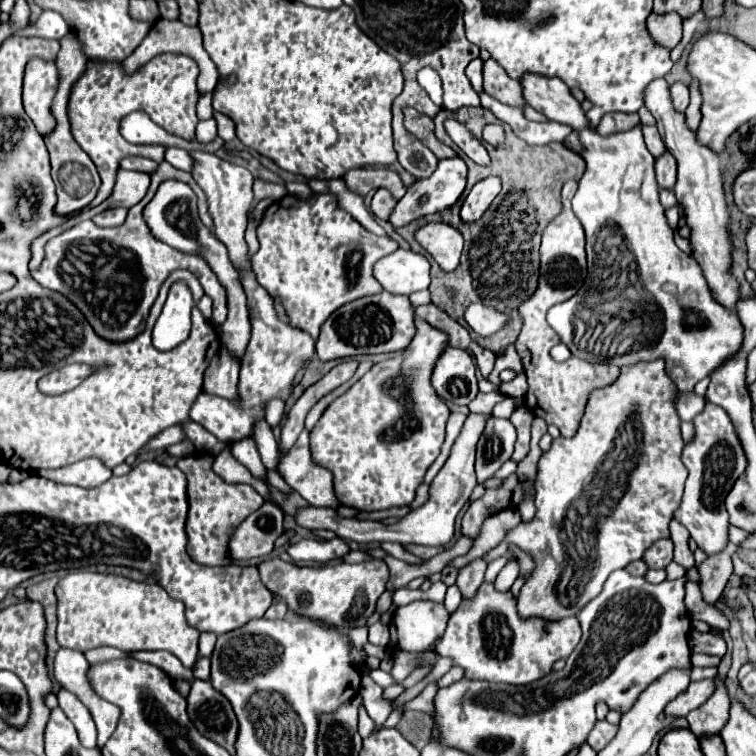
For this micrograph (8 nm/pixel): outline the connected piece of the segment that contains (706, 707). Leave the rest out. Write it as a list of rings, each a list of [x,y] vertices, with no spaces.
[[[716,676],[714,678],[714,694],[696,710],[692,710],[686,720],[690,724],[690,730],[696,736],[704,734],[718,734],[724,724],[728,722],[728,708],[730,708],[730,698],[726,690],[726,682]]]

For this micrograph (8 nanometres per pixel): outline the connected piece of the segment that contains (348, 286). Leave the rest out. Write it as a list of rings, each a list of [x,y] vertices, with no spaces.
[[[314,194],[310,200],[284,196],[264,214],[256,230],[260,250],[252,258],[258,282],[282,300],[292,326],[308,332],[314,340],[324,320],[350,300],[382,292],[372,276],[372,266],[382,256],[394,252],[398,244],[364,230],[350,214],[336,206],[336,196]]]

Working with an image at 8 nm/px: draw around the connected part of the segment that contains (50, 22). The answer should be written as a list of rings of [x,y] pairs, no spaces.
[[[44,10],[40,14],[40,18],[26,26],[26,30],[18,30],[18,34],[12,34],[10,38],[16,36],[38,36],[38,38],[50,38],[50,40],[60,40],[62,36],[68,34],[68,26],[64,22],[64,18],[52,10]]]

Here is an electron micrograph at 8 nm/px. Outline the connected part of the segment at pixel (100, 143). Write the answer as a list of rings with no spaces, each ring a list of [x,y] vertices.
[[[156,56],[134,76],[124,76],[120,64],[88,62],[86,74],[72,88],[68,116],[75,141],[90,156],[102,178],[102,186],[89,208],[98,206],[110,196],[116,182],[116,170],[124,156],[142,156],[154,162],[164,158],[162,146],[136,146],[120,136],[120,120],[130,112],[146,112],[166,132],[187,141],[195,140],[199,122],[196,106],[200,98],[196,78],[198,66],[188,56]]]

